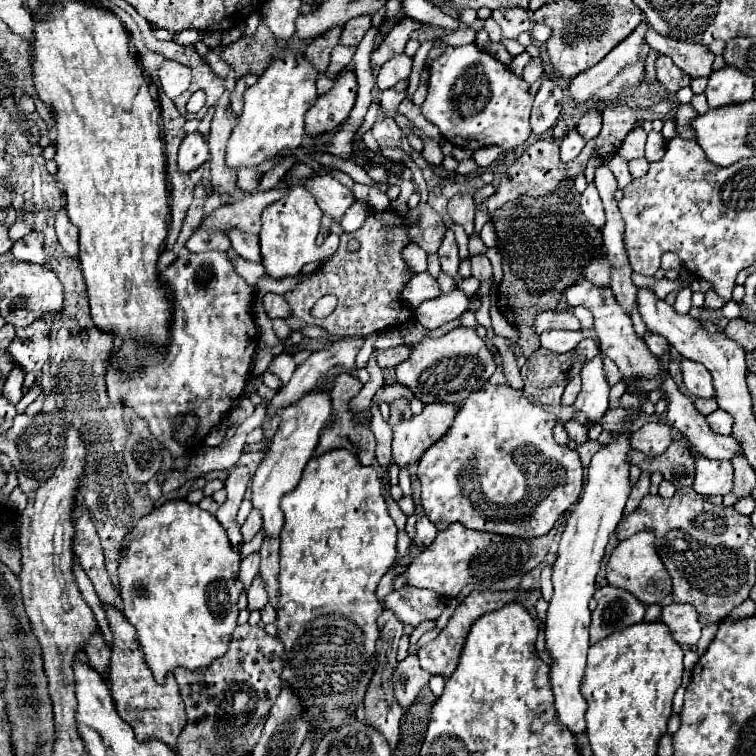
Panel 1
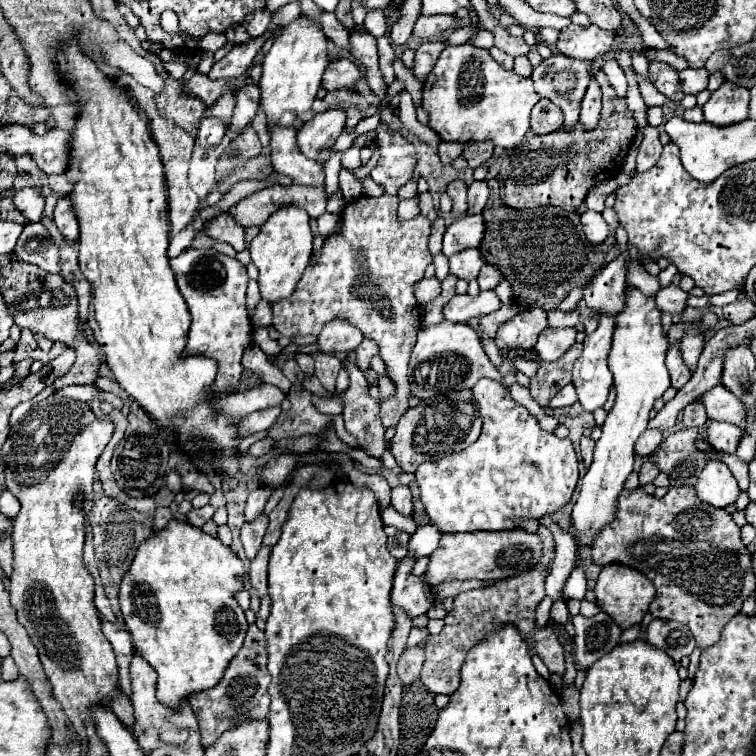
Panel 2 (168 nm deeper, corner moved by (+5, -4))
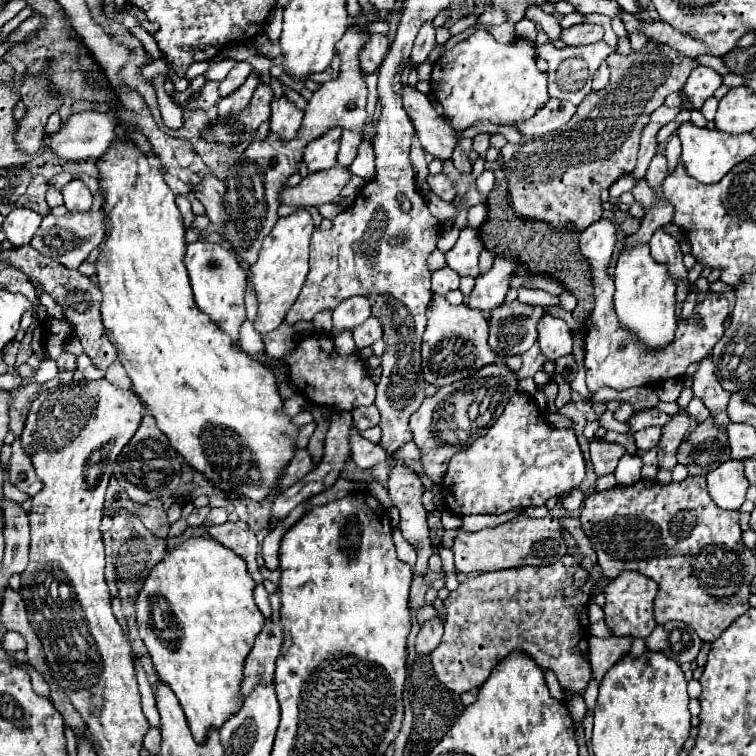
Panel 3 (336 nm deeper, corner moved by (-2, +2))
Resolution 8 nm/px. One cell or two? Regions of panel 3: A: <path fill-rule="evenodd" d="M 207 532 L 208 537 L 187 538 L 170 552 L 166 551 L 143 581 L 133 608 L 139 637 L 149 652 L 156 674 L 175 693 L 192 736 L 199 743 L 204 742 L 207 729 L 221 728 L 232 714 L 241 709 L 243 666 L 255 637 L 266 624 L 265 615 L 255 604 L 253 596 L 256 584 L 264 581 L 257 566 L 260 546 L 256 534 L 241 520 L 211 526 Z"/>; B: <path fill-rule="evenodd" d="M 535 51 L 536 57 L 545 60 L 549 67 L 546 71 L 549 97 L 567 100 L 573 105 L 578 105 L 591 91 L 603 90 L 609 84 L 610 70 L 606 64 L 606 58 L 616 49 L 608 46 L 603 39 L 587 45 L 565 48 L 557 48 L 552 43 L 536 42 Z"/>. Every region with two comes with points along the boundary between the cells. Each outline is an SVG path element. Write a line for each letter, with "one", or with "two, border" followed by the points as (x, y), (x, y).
A: two, border (208, 536), (213, 537), (232, 549), (245, 562), (250, 576), (256, 583)
B: two, border (605, 61), (592, 75), (592, 90)

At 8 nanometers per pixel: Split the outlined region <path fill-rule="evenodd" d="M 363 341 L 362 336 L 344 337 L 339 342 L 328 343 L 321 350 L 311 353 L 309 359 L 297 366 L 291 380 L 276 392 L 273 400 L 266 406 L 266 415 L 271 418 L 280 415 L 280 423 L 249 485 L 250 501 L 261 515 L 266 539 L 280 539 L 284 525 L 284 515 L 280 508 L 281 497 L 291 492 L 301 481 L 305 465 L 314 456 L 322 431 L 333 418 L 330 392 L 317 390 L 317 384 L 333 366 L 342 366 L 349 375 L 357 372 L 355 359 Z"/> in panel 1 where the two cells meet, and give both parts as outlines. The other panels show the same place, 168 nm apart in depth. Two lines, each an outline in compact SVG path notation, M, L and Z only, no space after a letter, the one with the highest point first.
M362 336L344 337L339 342L328 343L326 347L321 350L316 350L316 352L311 353L311 356L309 356L306 362L297 366L291 376L291 380L276 392L277 394L275 394L273 400L266 406L266 415L274 418L274 416L280 415L280 411L284 411L284 409L289 408L289 406L301 400L309 391L316 389L317 384L321 382L320 378L325 372L327 373L329 369L333 368L333 366L342 366L349 375L351 375L352 372L357 372L358 369L357 366L355 366L355 359L364 344L363 341L364 337Z
M313 389L301 400L280 411L280 423L271 438L271 445L264 452L263 460L249 485L250 501L253 508L258 511L262 519L262 530L266 539L280 539L284 525L284 515L280 508L281 497L291 492L301 481L301 475L308 460L314 456L314 452L322 436L322 431L332 415L332 400L330 392Z

